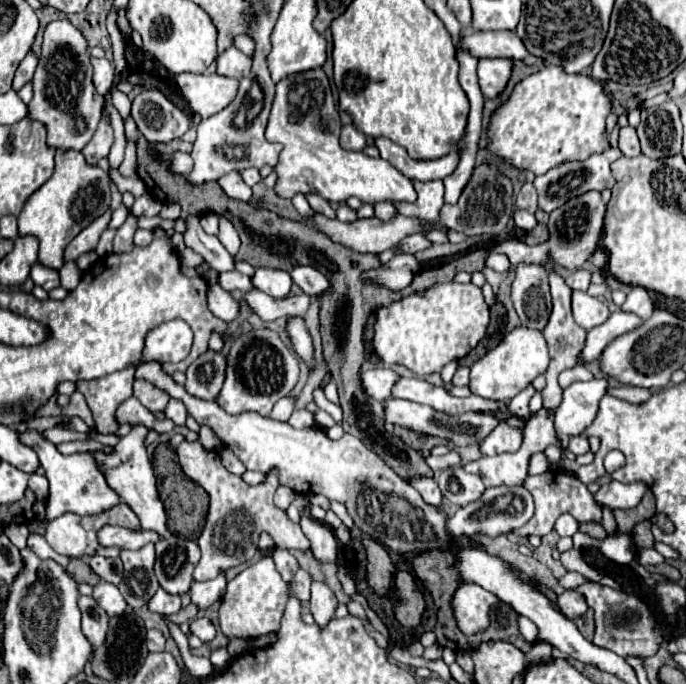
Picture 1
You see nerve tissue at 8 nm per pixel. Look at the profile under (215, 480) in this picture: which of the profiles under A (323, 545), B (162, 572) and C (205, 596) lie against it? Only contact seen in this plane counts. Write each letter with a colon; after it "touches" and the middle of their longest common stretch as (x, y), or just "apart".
A: touches (305, 536)
B: touches (197, 563)
C: touches (210, 578)

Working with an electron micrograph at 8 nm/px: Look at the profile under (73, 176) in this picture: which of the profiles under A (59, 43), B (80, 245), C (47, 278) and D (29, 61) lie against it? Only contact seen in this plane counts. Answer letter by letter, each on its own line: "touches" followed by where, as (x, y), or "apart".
A: touches (67, 150)
B: touches (82, 230)
C: touches (46, 266)
D: apart

